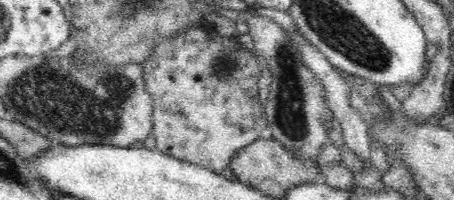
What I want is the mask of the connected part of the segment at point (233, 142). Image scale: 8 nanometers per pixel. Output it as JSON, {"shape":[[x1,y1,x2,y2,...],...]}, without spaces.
{"shape":[[201,27,166,37,151,54,142,67,144,82,154,105,152,135,156,141,155,149,220,173,238,149,253,143,267,126,266,110,258,98,261,59,235,36,217,30,205,33]]}

